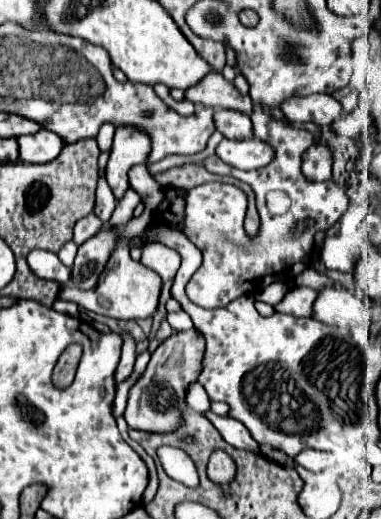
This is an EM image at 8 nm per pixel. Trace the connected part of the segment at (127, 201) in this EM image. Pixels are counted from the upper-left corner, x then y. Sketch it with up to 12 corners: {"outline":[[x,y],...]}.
{"outline":[[133,187],[117,201],[109,225],[127,225],[141,195]]}

